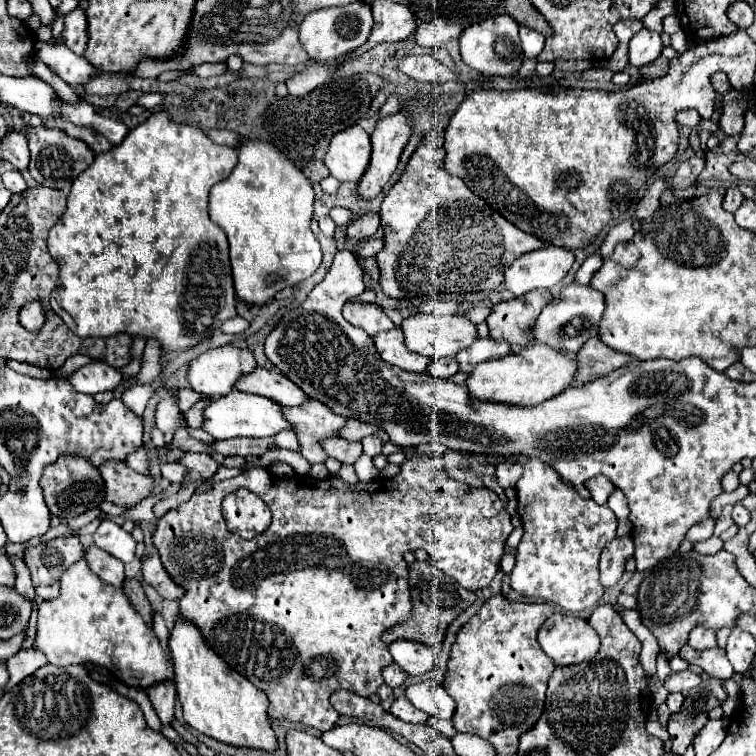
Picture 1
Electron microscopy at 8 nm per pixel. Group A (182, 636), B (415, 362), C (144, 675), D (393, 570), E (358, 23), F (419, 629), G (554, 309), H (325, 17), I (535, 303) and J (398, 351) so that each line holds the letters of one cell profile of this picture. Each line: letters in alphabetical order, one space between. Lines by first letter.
A
B J
C
D
E H
F
G
I

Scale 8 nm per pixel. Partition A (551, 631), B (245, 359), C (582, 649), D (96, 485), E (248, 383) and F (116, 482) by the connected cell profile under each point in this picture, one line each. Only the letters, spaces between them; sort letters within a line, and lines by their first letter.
A C
B
D
E
F

